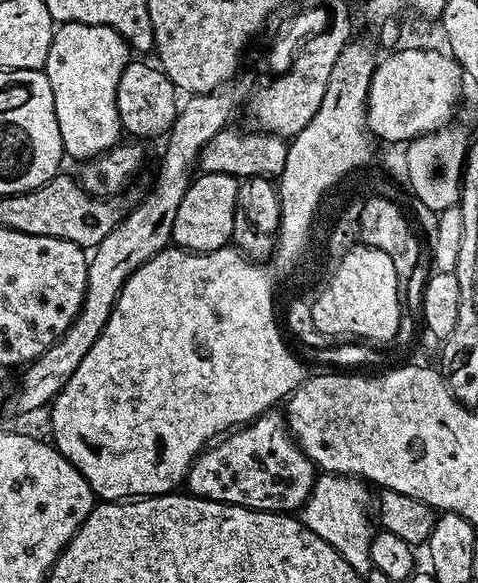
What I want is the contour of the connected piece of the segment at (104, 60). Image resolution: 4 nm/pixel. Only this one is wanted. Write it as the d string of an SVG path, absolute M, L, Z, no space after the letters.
M65 21L55 26L50 51L46 55L44 74L50 79L50 91L54 91L54 111L58 119L58 131L62 135L62 147L69 158L77 157L83 163L93 157L99 157L118 144L122 137L116 96L118 79L130 60L128 44L110 27L91 25L81 21Z

